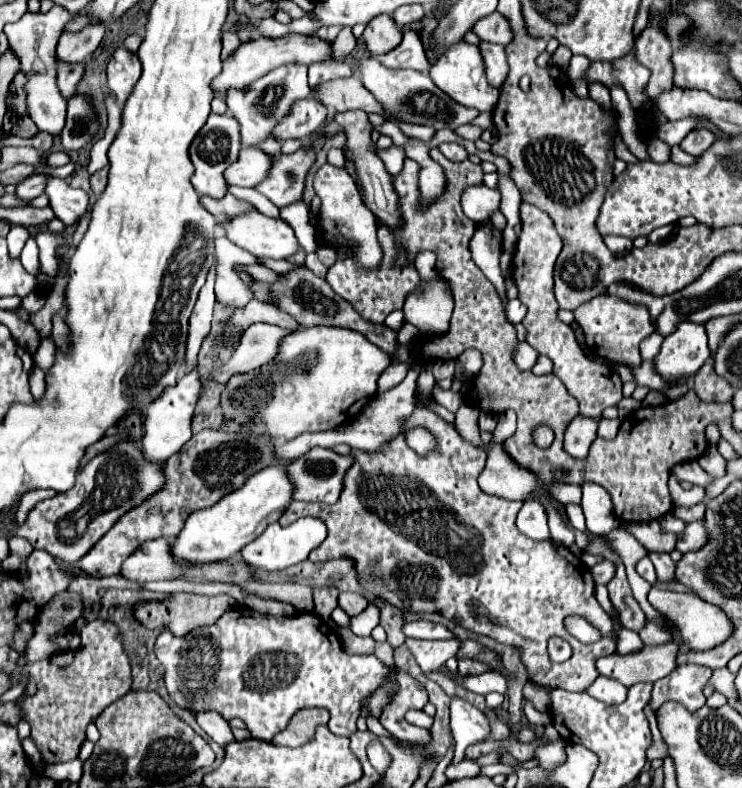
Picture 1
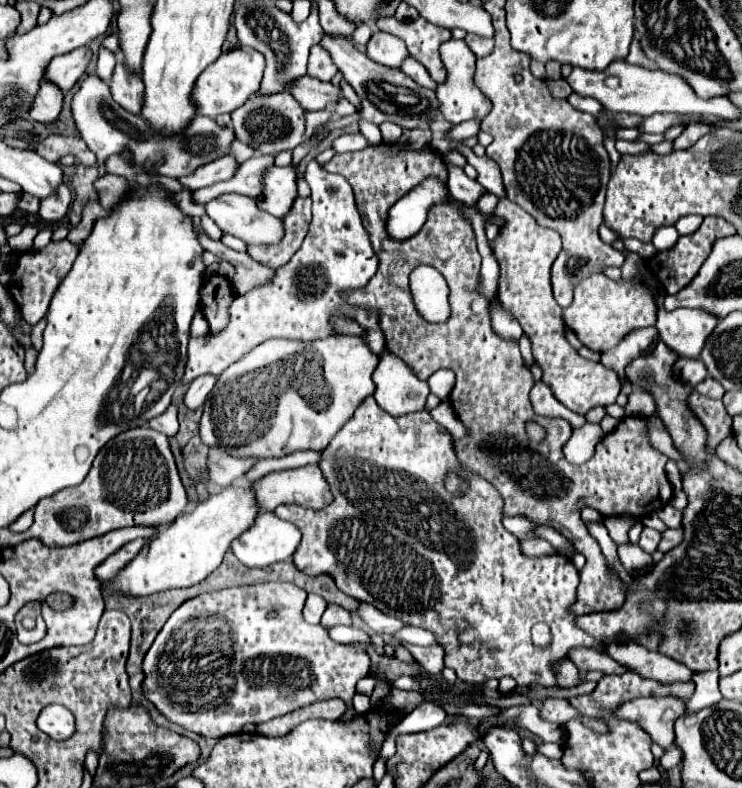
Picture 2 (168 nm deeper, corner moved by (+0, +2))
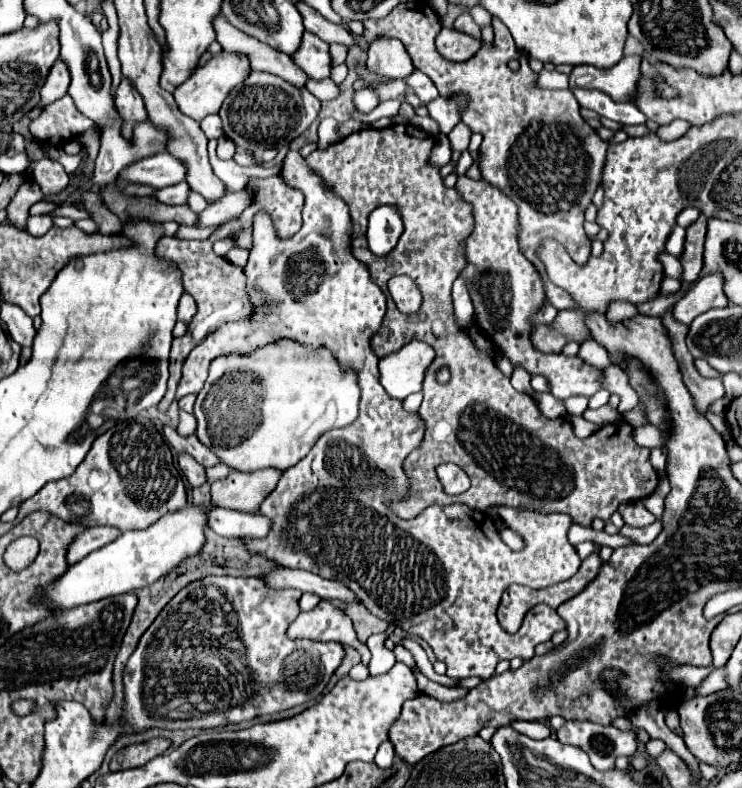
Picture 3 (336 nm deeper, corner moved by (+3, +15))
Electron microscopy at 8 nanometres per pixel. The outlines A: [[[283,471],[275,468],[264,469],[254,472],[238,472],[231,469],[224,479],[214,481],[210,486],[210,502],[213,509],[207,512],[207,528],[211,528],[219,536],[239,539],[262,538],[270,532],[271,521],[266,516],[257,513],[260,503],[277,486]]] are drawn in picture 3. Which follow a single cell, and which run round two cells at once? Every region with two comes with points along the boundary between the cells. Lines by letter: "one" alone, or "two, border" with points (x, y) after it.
A: two, border (213, 507), (224, 507), (256, 513)

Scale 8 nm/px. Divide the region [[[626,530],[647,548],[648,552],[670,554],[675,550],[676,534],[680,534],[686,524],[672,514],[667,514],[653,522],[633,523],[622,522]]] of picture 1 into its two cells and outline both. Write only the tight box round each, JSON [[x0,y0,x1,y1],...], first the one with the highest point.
[[657,514,686,534],[621,520,676,554]]

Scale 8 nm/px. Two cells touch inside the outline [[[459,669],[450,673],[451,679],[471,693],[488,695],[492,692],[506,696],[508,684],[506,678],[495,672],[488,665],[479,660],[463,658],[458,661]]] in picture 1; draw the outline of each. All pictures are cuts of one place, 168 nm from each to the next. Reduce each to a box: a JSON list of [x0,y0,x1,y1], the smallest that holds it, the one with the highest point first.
[[458,658,493,676],[450,671,508,696]]

